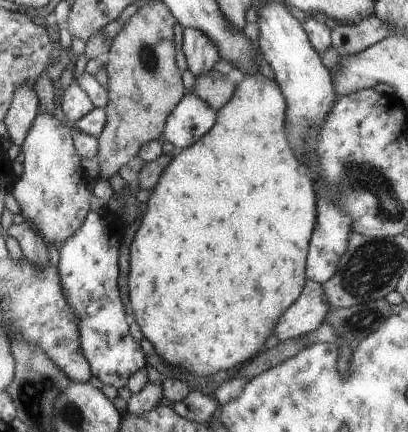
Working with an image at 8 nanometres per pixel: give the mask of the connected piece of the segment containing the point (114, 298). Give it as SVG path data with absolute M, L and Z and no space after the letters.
M107 208L89 211L76 231L59 246L57 264L63 296L77 316L81 352L87 359L93 378L113 388L121 388L137 369L145 368L145 354L129 335L123 302L117 287L117 258L126 226Z

